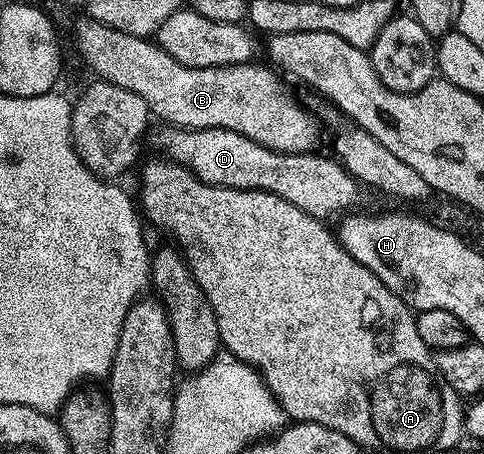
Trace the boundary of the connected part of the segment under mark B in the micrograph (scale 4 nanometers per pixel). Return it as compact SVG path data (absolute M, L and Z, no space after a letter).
M81 17L72 27L72 39L76 42L76 51L84 58L84 63L90 70L96 74L95 78L102 83L110 85L118 85L118 89L130 89L130 93L138 93L138 97L142 97L142 101L146 101L149 112L153 116L156 115L165 124L173 127L217 127L218 129L230 129L234 133L242 133L242 137L250 137L250 141L258 141L258 145L262 145L266 149L274 149L282 153L298 153L299 155L307 155L315 152L316 147L320 143L320 127L316 124L316 119L292 96L292 91L283 83L285 80L271 66L263 65L259 67L256 61L246 63L235 63L229 67L187 67L178 61L174 61L174 57L170 57L170 53L166 53L151 38L142 35L131 35L130 33L122 33L118 29L114 29L110 25L102 25L96 19Z

